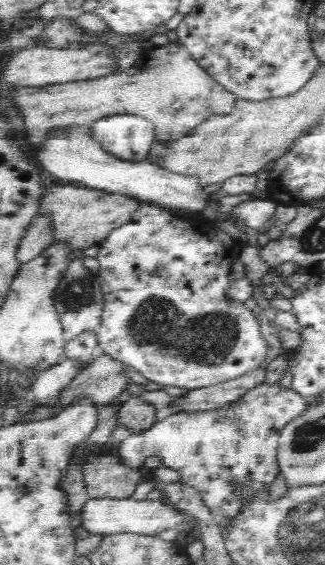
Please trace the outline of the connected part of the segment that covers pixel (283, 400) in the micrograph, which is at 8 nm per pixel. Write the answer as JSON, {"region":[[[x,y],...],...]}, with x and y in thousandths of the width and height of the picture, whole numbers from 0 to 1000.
{"region":[[[803,680],[686,722],[588,731],[545,727],[477,747],[458,761],[403,768],[369,781],[354,812],[428,830],[452,809],[486,805],[502,825],[560,837],[557,853],[606,867],[668,915],[723,912],[735,892],[698,844],[732,844],[772,864],[822,867],[862,837],[852,805],[865,756],[945,719],[942,704],[895,683]]]}

